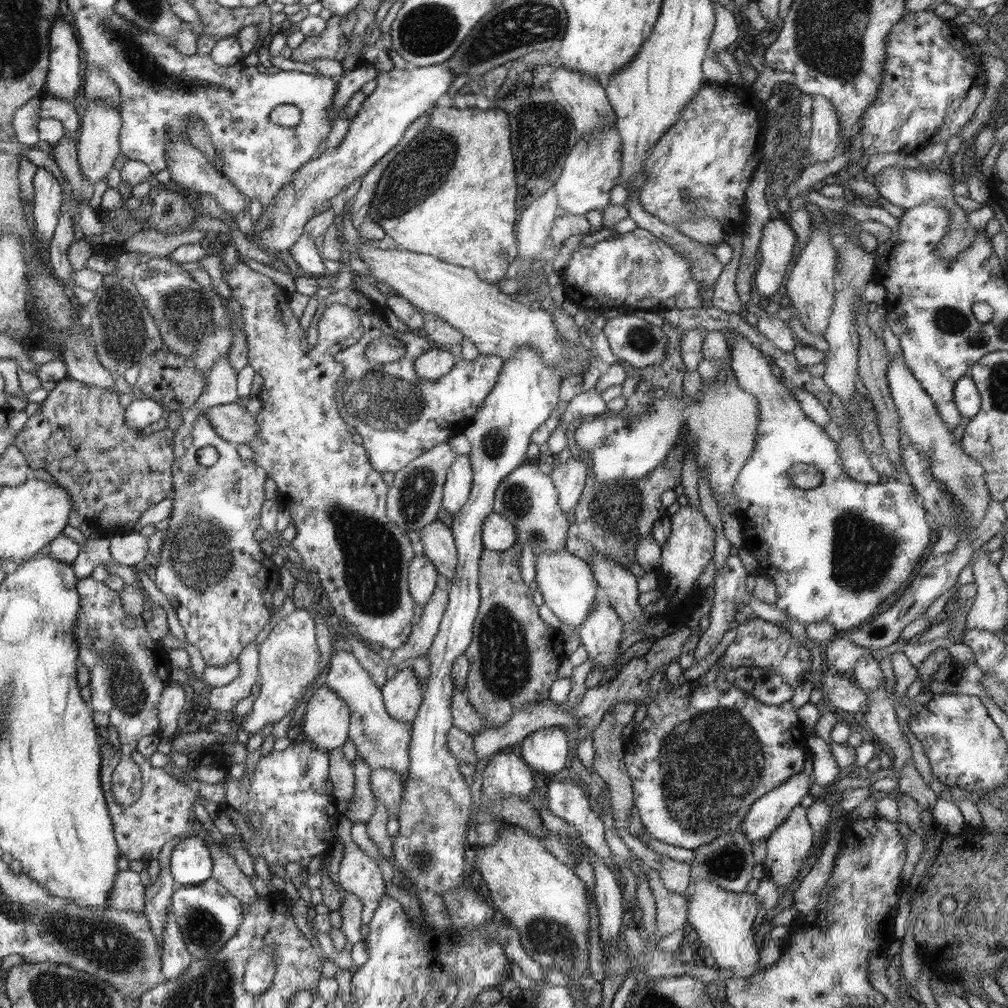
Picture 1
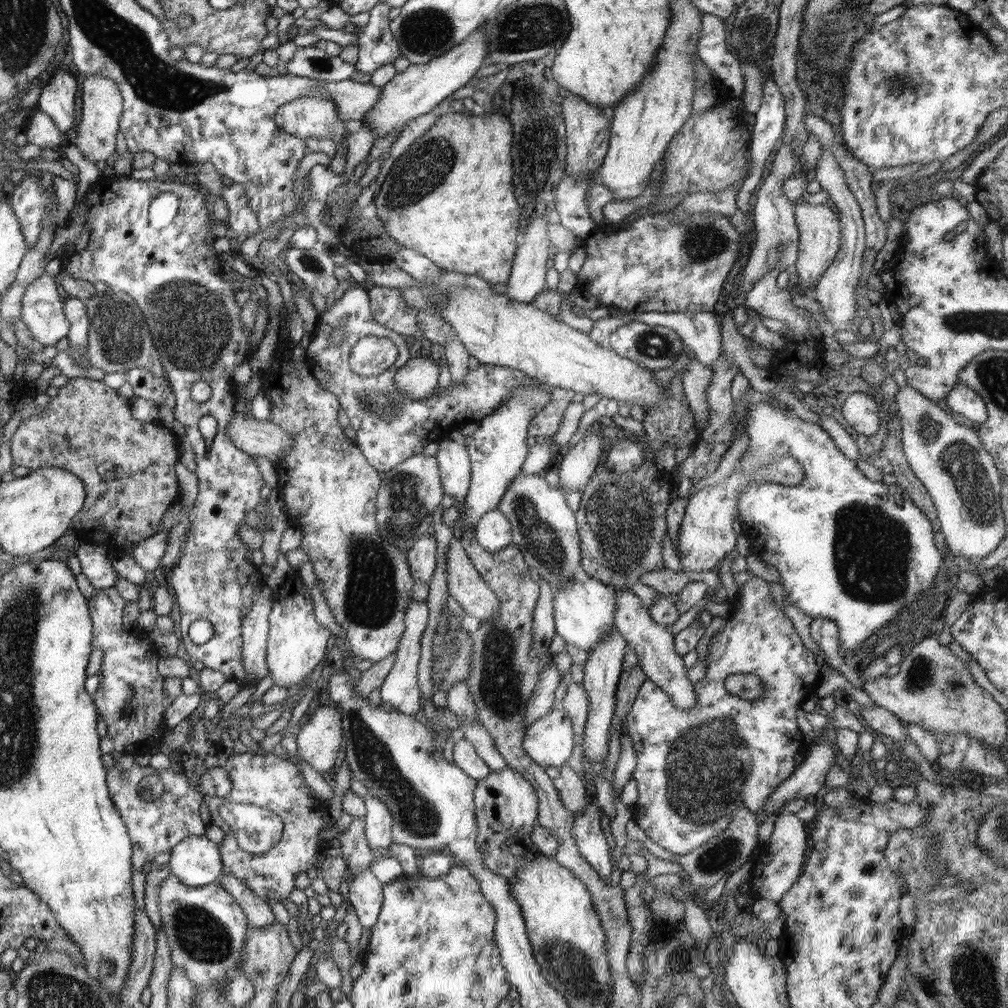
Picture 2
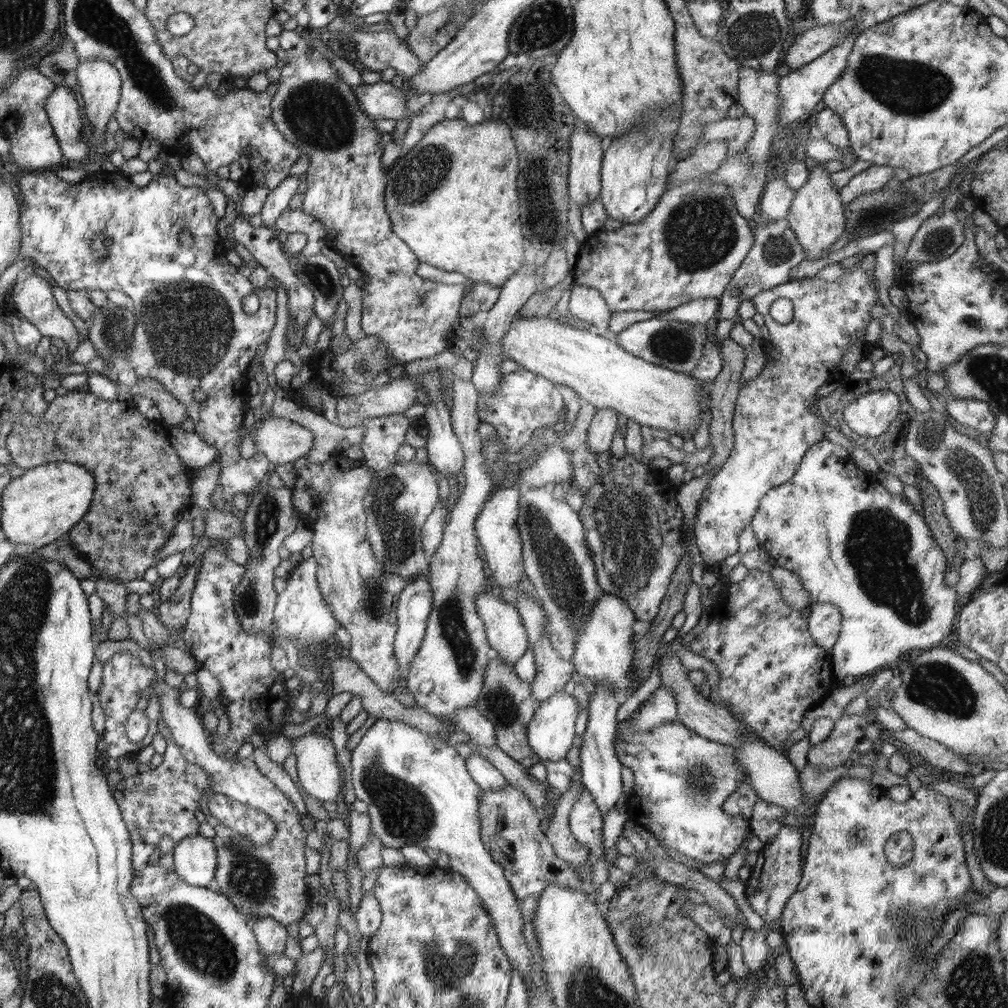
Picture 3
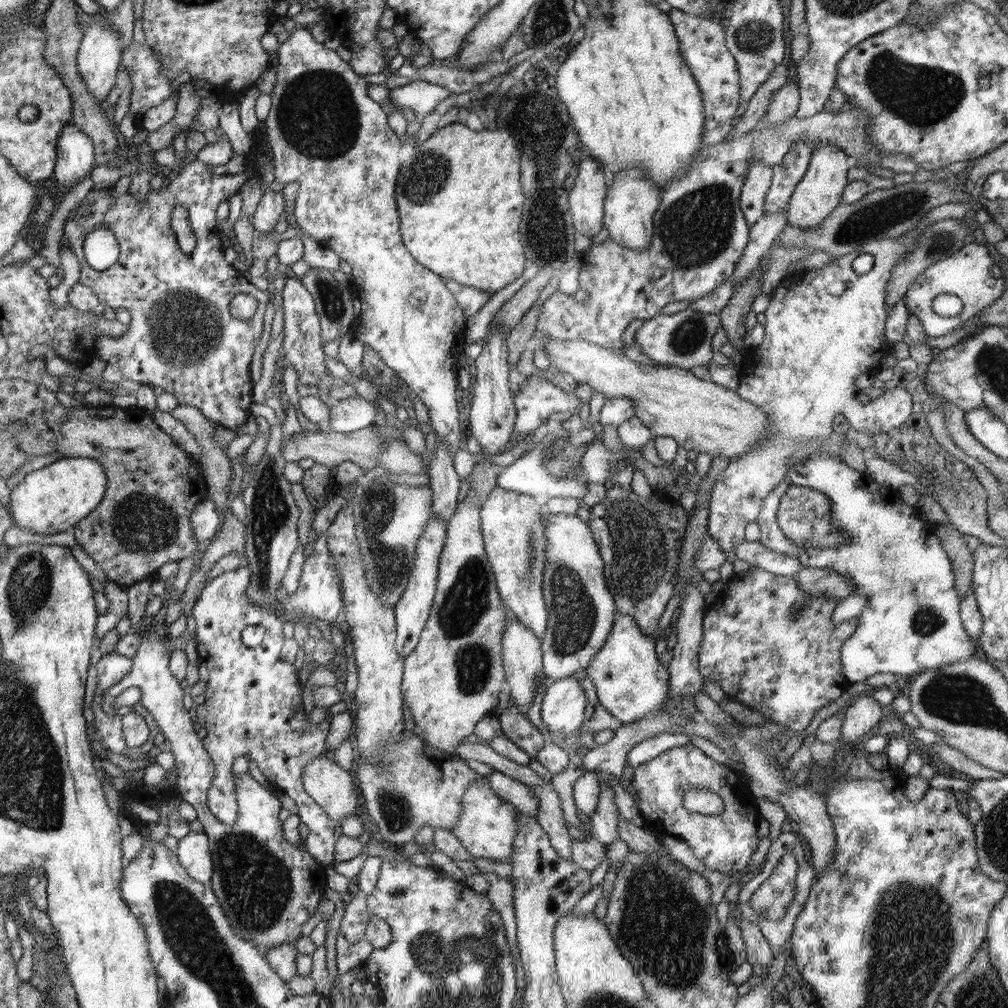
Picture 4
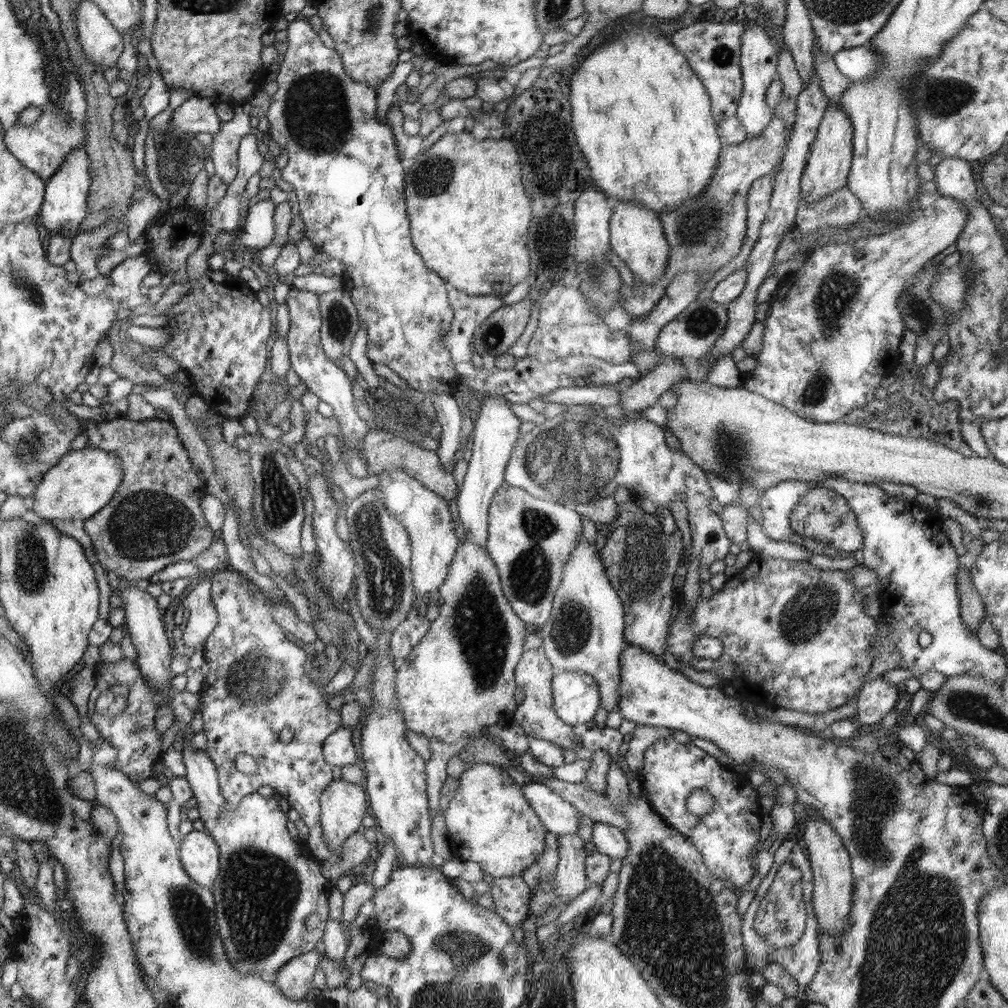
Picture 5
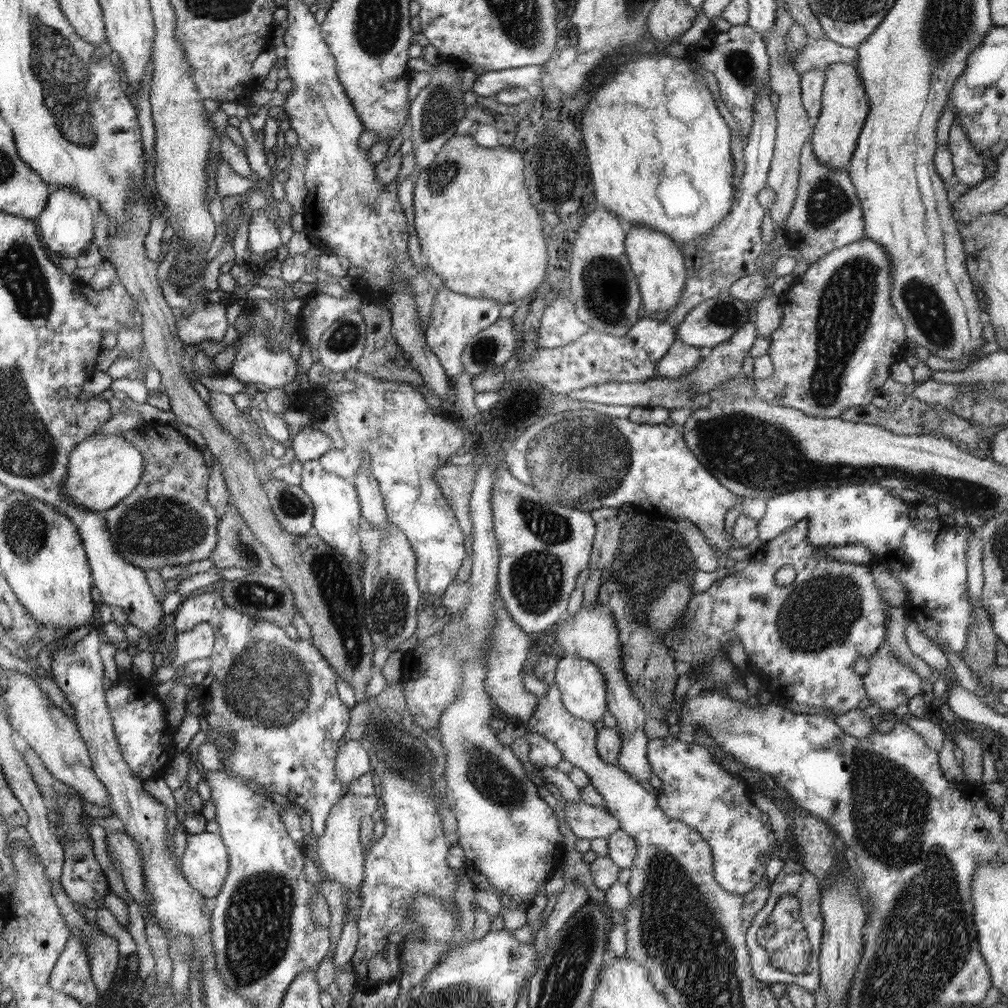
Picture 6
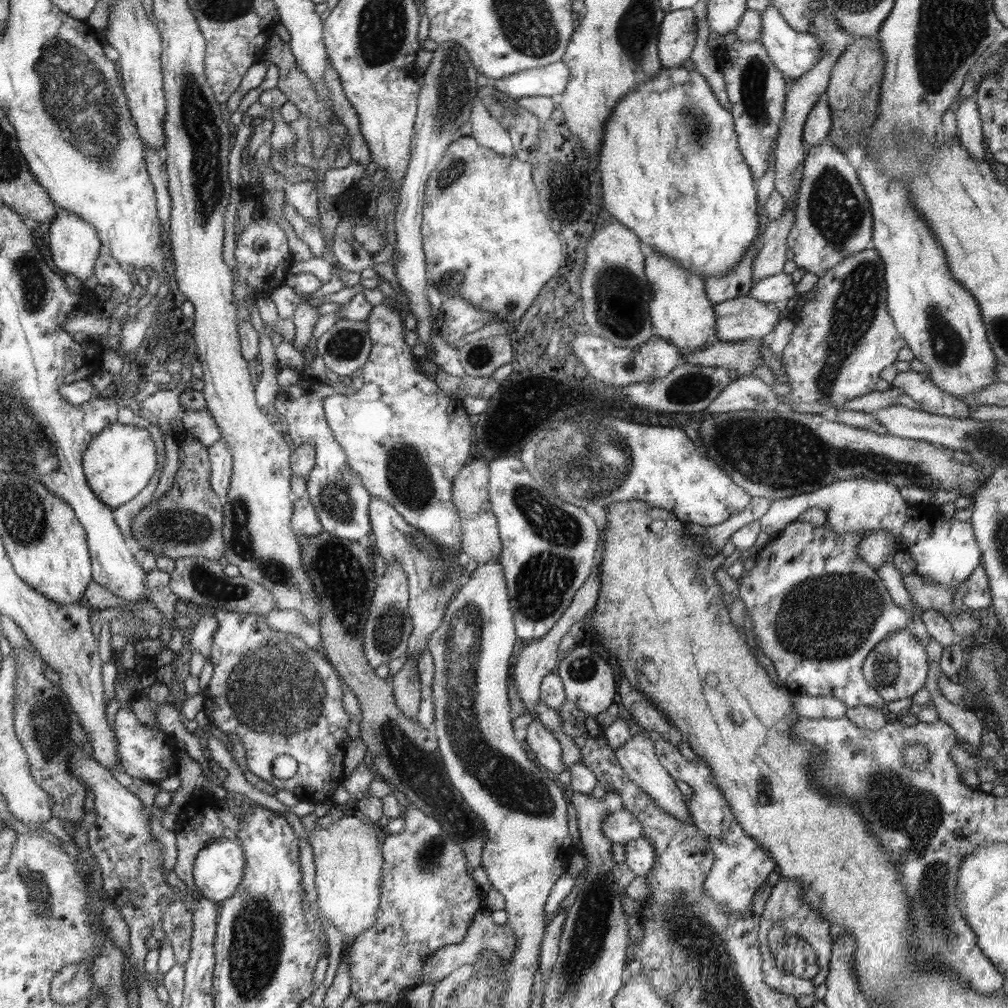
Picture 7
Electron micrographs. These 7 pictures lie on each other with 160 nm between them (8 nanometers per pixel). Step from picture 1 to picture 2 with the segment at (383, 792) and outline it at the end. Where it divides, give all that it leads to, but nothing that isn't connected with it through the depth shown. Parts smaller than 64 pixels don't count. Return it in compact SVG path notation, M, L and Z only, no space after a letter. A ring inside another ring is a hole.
M368 793L365 799L365 808L367 811L363 820L365 824L366 842L368 842L371 848L370 850L373 852L372 848L374 847L388 849L388 846L392 844L392 814L388 810L388 806L382 800L378 800L376 796Z

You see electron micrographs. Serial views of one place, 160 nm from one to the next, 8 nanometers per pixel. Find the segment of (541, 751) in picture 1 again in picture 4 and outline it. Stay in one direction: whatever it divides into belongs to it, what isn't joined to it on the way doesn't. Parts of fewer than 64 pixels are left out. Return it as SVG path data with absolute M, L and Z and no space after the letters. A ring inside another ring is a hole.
M572 676L553 680L541 702L541 719L551 734L574 734L584 722L587 705L579 679Z

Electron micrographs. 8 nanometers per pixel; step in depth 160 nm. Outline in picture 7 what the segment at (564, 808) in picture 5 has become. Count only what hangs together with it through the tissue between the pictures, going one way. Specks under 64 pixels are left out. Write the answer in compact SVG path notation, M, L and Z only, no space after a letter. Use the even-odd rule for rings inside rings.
M619 807L604 818L602 827L604 827L602 828L604 837L612 844L624 844L634 842L638 838L644 838L644 829L642 829L640 821L634 818L630 812Z

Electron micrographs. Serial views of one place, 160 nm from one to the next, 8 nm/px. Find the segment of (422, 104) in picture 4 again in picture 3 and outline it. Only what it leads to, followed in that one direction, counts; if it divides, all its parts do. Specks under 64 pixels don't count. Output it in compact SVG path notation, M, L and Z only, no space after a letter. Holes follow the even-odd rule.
M379 81L352 87L364 114L372 119L400 120L407 116L404 93L392 83Z

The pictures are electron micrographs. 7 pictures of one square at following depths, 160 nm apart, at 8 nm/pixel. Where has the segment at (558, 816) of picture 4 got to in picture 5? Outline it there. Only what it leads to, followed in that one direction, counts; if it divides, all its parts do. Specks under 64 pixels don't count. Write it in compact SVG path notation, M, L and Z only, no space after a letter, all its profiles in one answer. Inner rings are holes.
M577 834L558 837L555 895L567 906L589 887L585 870L585 841Z

